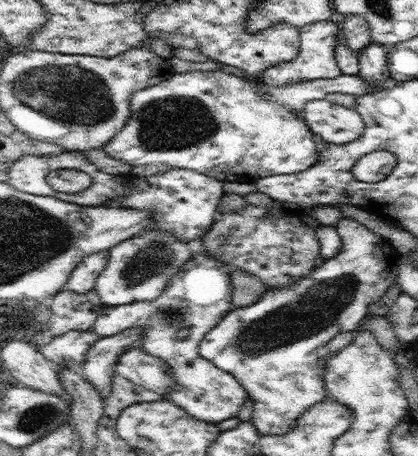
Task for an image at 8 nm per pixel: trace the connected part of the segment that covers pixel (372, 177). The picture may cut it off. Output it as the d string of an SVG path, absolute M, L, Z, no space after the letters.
M388 150L369 152L356 166L356 177L368 183L378 183L385 180L397 164L397 157Z

